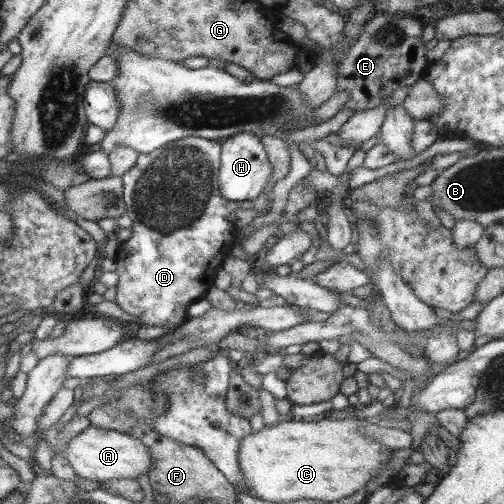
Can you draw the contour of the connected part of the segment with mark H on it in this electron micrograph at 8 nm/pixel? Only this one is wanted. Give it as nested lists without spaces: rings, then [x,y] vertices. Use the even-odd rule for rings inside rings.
[[[239,133],[228,137],[220,145],[220,163],[216,176],[216,187],[219,196],[229,202],[253,200],[259,196],[265,184],[271,178],[271,165],[267,162],[266,152],[260,138],[252,133]]]

